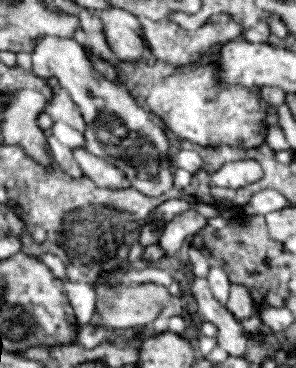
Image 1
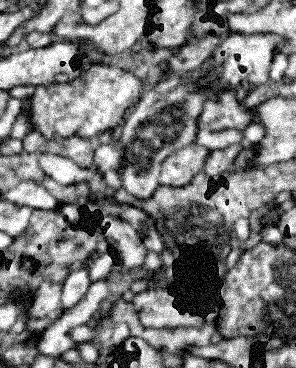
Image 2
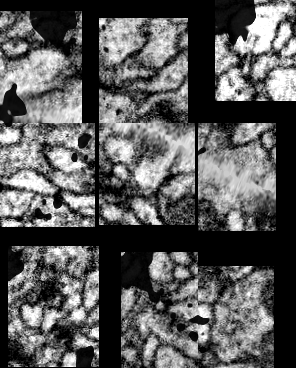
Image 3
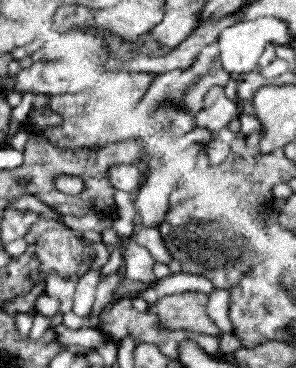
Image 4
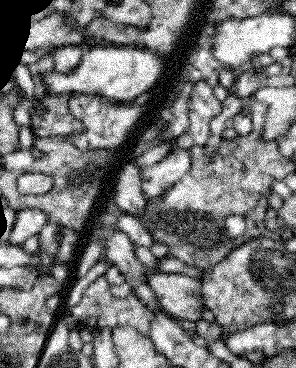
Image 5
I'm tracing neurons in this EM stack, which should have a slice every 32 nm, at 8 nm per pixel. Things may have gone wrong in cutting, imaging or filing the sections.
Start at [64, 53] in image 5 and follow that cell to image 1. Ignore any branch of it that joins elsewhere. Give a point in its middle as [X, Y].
[258, 34]

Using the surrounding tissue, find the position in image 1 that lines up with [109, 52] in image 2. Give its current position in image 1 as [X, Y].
[174, 60]

